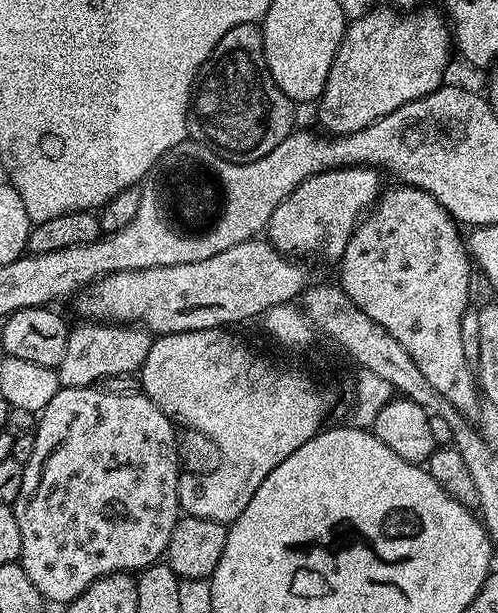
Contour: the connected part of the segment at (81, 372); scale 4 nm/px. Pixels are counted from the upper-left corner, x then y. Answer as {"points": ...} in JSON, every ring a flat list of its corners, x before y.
{"points":[[82,322,71,327,68,346,64,353,64,362,56,369,58,382,64,388,89,388,97,385,98,380,110,380,113,376,126,376,129,372,137,373,148,358,148,350,152,343,152,336,145,327,128,324,107,324,105,322]]}

